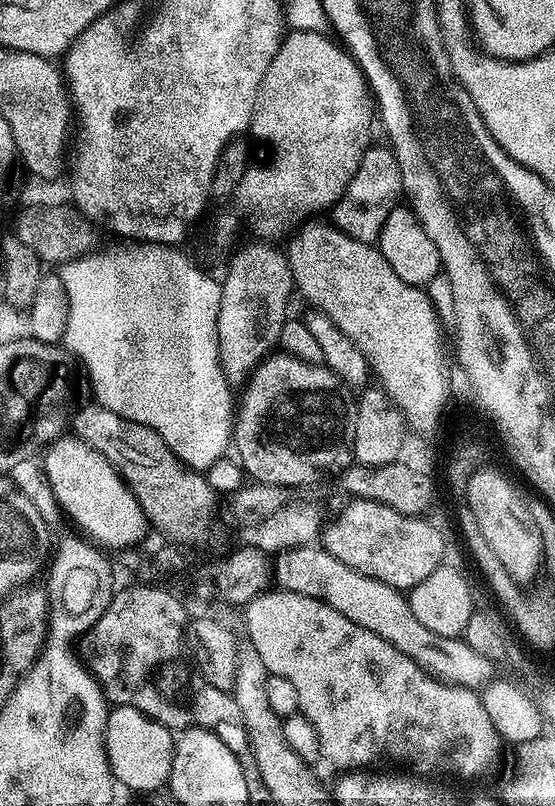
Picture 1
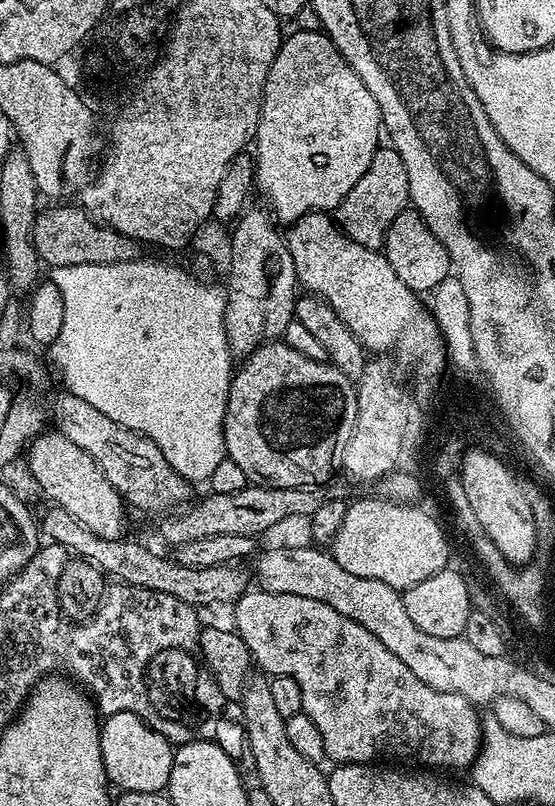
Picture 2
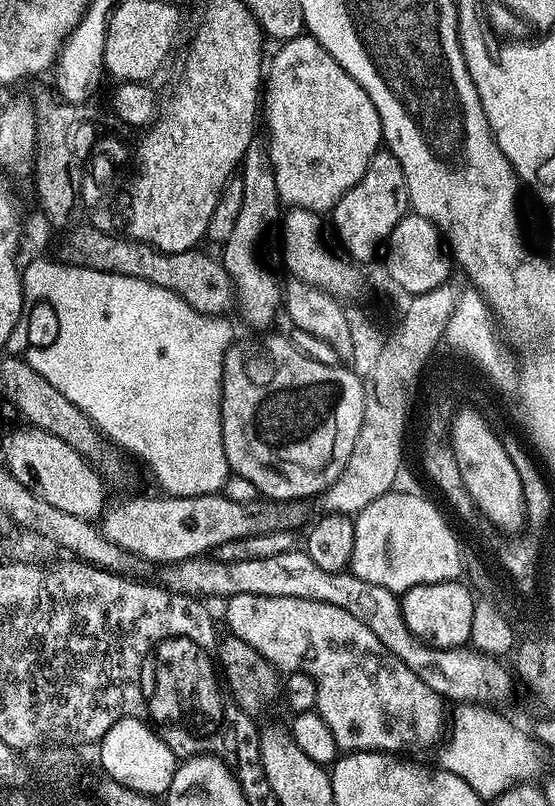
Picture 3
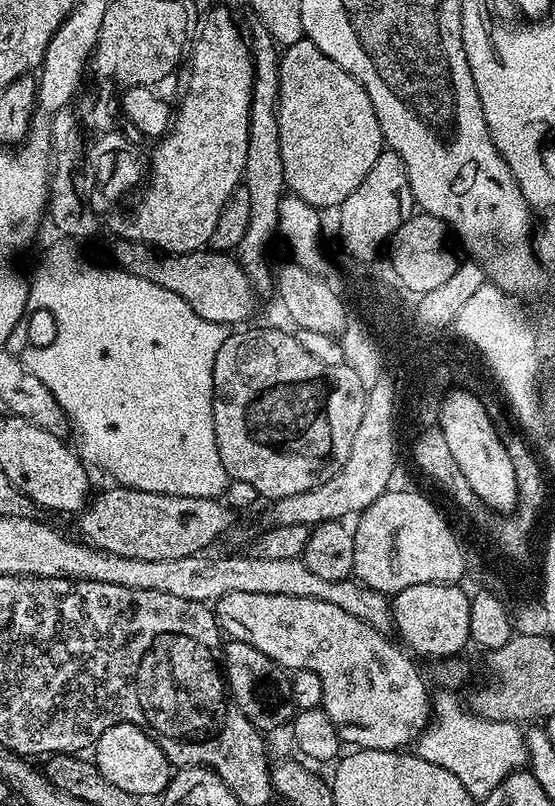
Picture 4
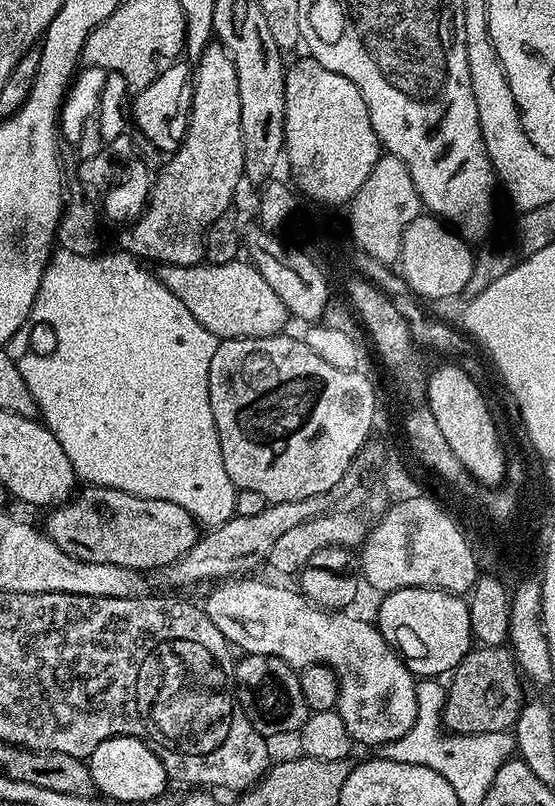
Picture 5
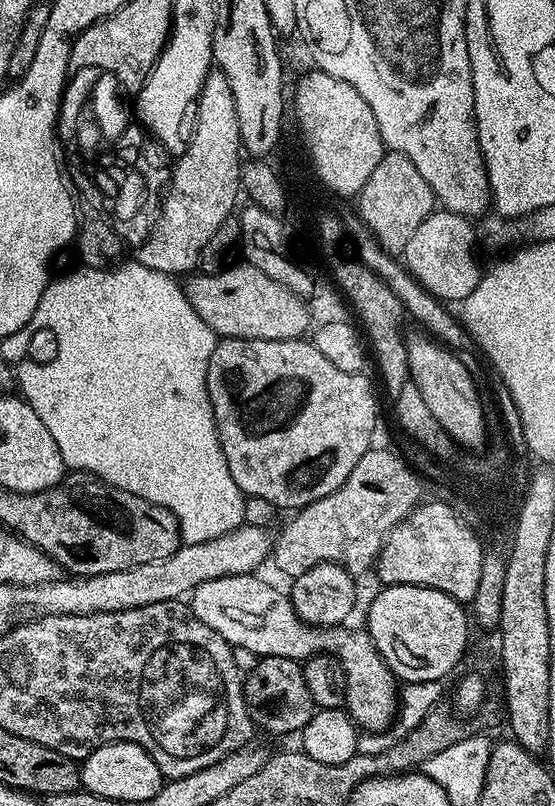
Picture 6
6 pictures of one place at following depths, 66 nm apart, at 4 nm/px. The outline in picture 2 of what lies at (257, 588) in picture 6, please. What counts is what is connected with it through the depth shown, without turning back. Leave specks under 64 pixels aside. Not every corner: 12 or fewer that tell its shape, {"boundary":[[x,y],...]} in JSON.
{"boundary":[[249,590],[238,633],[337,765],[471,769],[482,716],[366,626]]}

